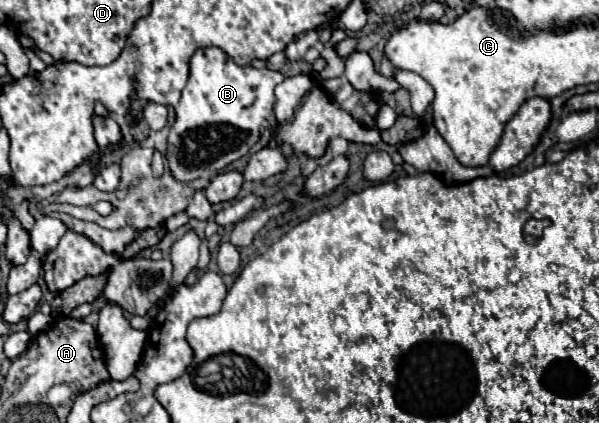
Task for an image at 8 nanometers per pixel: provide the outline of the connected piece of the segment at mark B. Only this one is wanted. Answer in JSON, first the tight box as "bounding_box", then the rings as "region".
{"bounding_box":[166,47,284,183],"region":[[[206,47],[198,49],[190,59],[190,75],[188,83],[182,91],[180,103],[176,105],[176,119],[170,127],[168,135],[168,149],[166,159],[170,173],[176,181],[188,183],[198,177],[210,175],[214,171],[226,169],[230,163],[242,159],[252,145],[260,139],[260,133],[270,125],[270,119],[274,115],[274,87],[282,83],[284,77],[278,71],[270,69],[254,69],[254,67],[238,67],[222,49],[218,47]]]}

